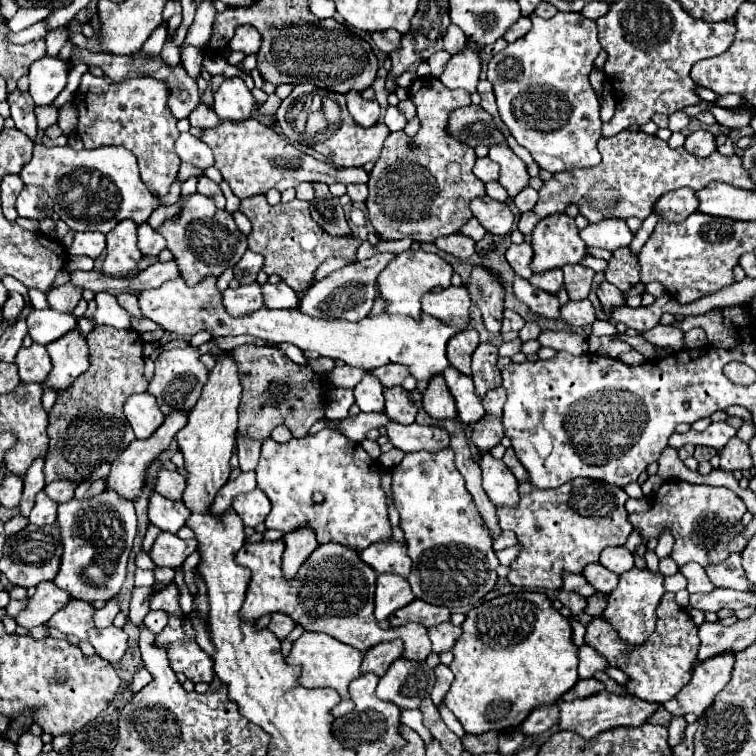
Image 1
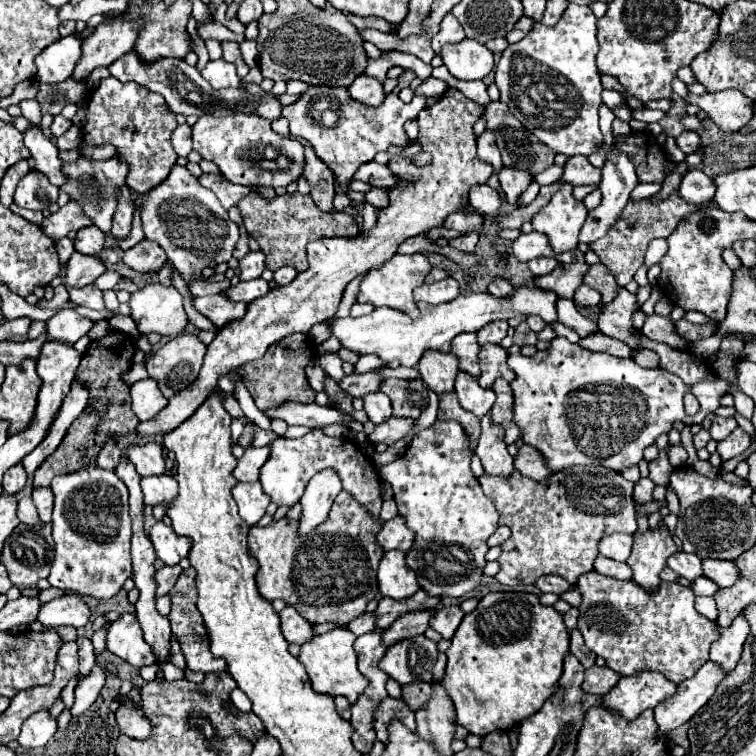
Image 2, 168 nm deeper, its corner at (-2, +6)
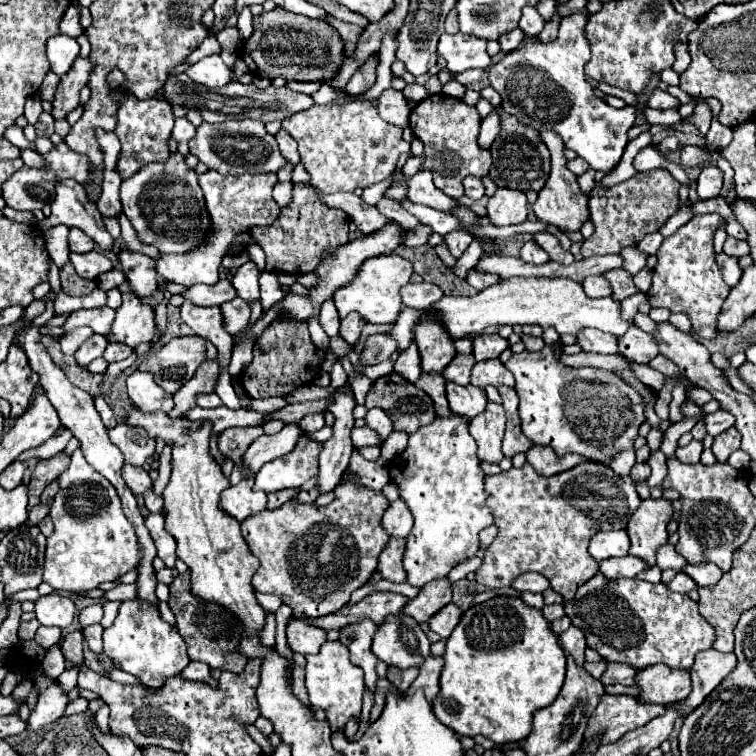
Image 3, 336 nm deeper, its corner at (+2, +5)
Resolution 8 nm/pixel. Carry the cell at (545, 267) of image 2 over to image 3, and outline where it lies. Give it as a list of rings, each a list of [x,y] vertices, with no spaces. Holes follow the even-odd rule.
[[[532,238],[528,242],[524,242],[524,246],[520,250],[520,258],[530,264],[544,264],[550,260],[548,254],[544,250],[540,250],[540,246],[536,246],[536,242],[532,242]]]

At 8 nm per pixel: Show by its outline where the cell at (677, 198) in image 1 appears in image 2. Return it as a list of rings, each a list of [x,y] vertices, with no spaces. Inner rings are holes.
[[[690,169],[684,175],[680,189],[678,189],[680,197],[684,201],[688,201],[690,205],[706,205],[708,201],[712,201],[714,191],[716,191],[716,187],[714,187],[712,179],[706,173],[702,173],[700,169]]]

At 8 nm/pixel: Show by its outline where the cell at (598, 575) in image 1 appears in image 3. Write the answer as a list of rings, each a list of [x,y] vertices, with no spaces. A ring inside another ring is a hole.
[[[630,554],[622,556],[622,558],[608,558],[600,564],[600,572],[610,580],[634,578],[642,570],[646,570],[644,562],[640,562],[640,558],[632,558]]]

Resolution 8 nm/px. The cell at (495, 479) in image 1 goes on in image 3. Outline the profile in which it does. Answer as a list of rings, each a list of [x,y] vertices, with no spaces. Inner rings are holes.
[[[488,402],[486,410],[470,420],[470,434],[478,444],[478,458],[486,462],[500,462],[502,454],[502,436],[506,426],[506,414],[502,404]]]

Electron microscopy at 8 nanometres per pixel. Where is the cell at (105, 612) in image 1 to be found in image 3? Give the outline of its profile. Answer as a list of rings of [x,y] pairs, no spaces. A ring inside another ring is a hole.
[[[92,624],[82,630],[82,634],[88,640],[88,646],[94,654],[102,654],[102,632],[104,632],[104,628],[100,624]]]

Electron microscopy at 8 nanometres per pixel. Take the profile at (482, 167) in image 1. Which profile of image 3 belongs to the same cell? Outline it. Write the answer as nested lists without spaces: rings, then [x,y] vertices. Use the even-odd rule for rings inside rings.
[[[492,110],[484,120],[482,120],[482,130],[480,130],[480,136],[478,136],[478,142],[482,148],[490,148],[494,138],[498,136],[500,132],[500,114],[496,110]]]

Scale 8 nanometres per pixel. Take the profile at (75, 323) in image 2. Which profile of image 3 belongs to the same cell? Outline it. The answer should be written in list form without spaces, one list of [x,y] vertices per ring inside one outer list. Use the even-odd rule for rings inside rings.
[[[108,306],[102,308],[92,308],[92,310],[76,310],[68,316],[64,330],[72,330],[78,326],[90,326],[98,334],[109,332],[115,317],[115,310]]]

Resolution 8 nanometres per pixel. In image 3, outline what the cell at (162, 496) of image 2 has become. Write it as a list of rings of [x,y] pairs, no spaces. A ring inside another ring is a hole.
[[[126,464],[124,470],[122,470],[122,478],[134,494],[142,494],[152,486],[152,480],[150,480],[148,472],[144,468],[138,468],[138,466],[128,466]]]

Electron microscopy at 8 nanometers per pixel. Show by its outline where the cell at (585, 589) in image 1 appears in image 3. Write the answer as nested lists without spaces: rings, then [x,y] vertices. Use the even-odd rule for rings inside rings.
[[[598,572],[578,588],[576,598],[566,602],[564,608],[572,624],[584,632],[588,640],[588,648],[596,650],[608,662],[624,662],[636,666],[638,670],[654,664],[668,664],[672,668],[690,670],[694,656],[702,650],[712,648],[712,640],[714,640],[714,628],[704,618],[700,618],[698,604],[692,602],[686,594],[670,592],[668,588],[664,588],[662,582],[650,584],[636,578],[608,580],[604,574]]]

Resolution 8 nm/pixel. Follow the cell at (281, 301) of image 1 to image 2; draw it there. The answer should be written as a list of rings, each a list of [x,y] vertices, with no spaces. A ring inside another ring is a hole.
[[[262,277],[252,279],[252,281],[240,281],[236,287],[228,287],[224,293],[232,299],[232,301],[244,301],[250,303],[258,297],[264,297],[270,291],[270,283],[264,281]]]

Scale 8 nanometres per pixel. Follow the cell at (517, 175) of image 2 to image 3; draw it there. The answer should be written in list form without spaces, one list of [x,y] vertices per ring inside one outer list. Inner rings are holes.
[[[500,188],[488,200],[488,220],[494,226],[510,226],[520,224],[528,218],[528,200],[526,194],[520,190]]]

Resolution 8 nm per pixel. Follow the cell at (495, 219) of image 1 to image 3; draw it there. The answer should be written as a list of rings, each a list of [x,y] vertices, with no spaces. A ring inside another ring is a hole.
[[[476,176],[464,178],[464,192],[466,192],[468,198],[480,200],[484,196],[484,184],[482,184],[482,180],[476,178]]]

